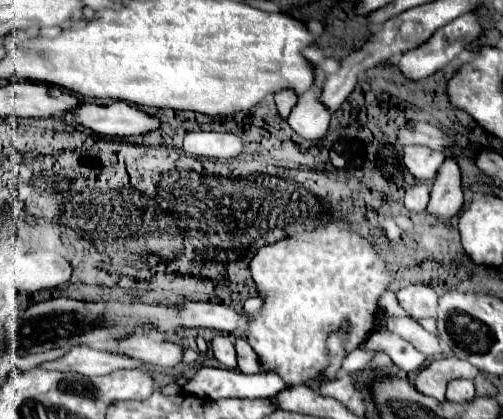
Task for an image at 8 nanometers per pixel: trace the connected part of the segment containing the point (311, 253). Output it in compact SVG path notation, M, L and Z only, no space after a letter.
M343 220L321 224L313 232L299 232L293 234L289 240L265 246L255 254L249 266L257 290L263 296L263 306L249 322L247 342L257 352L261 370L279 374L281 380L285 380L287 388L305 384L307 380L315 378L321 368L325 368L327 334L337 330L345 320L349 320L349 342L357 340L361 344L369 336L369 332L373 332L373 318L379 312L377 300L391 282L383 258L373 250L367 240L351 234Z

